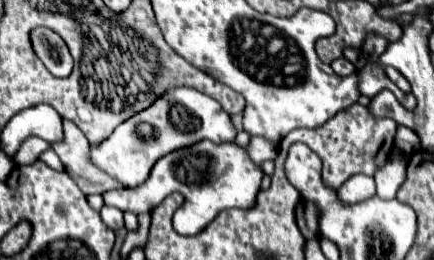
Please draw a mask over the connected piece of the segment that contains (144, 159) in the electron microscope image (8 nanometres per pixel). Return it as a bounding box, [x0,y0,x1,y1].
[91,87,237,187]

